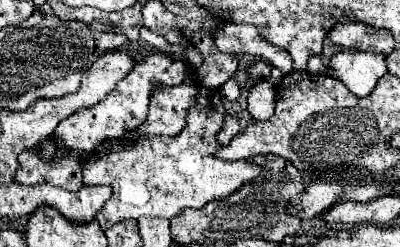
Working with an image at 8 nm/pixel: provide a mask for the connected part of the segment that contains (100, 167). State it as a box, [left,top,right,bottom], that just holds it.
[83,87,265,229]

